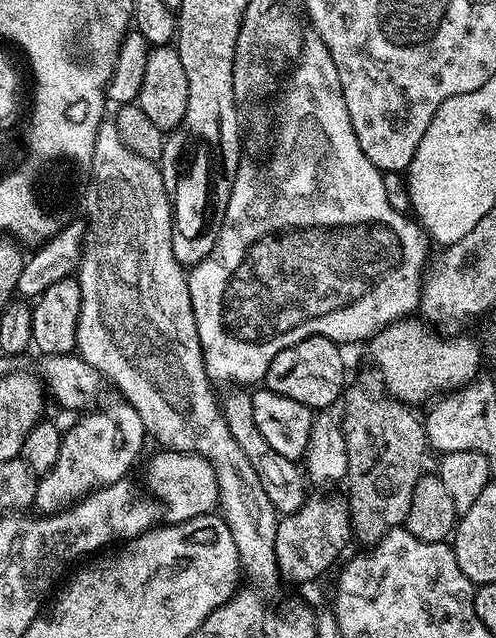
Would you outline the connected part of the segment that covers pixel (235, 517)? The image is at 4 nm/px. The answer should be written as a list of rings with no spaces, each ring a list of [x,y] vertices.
[[[110,119],[103,120],[98,127],[98,134],[94,139],[94,150],[88,164],[90,170],[90,182],[86,185],[86,221],[84,220],[84,236],[82,239],[82,258],[78,260],[76,270],[76,280],[80,287],[80,315],[78,316],[78,326],[76,327],[76,346],[77,356],[86,361],[100,371],[107,382],[110,381],[119,389],[121,396],[140,415],[140,423],[144,423],[147,434],[159,441],[161,448],[166,451],[175,453],[195,453],[203,457],[207,463],[214,469],[214,479],[218,484],[218,508],[223,522],[228,527],[232,539],[236,543],[238,552],[238,563],[241,572],[244,574],[251,586],[259,594],[267,595],[273,591],[277,585],[280,585],[278,576],[278,564],[276,563],[276,527],[278,526],[280,515],[268,503],[268,497],[264,495],[264,487],[260,487],[260,479],[252,471],[252,463],[244,459],[244,451],[240,451],[240,443],[232,439],[232,431],[228,431],[226,418],[222,416],[219,398],[214,398],[212,382],[210,376],[206,374],[206,368],[202,362],[202,348],[196,331],[194,312],[190,303],[190,292],[186,282],[188,273],[183,266],[178,264],[178,260],[172,255],[172,231],[174,230],[174,215],[170,207],[170,194],[166,192],[162,182],[161,168],[155,162],[141,158],[140,155],[134,154],[132,150],[125,146],[125,143],[118,137],[115,122]]]

